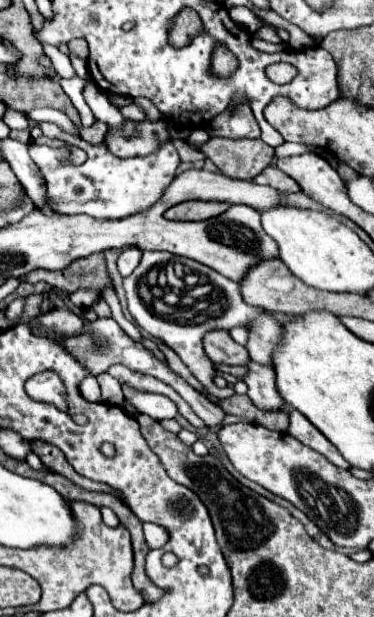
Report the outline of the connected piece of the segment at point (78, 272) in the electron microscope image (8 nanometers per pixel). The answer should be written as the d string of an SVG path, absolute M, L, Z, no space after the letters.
M93 254L87 258L79 258L63 270L35 270L29 274L27 282L47 282L59 290L77 290L77 288L93 288L101 290L109 284L109 274L105 268L103 254Z

